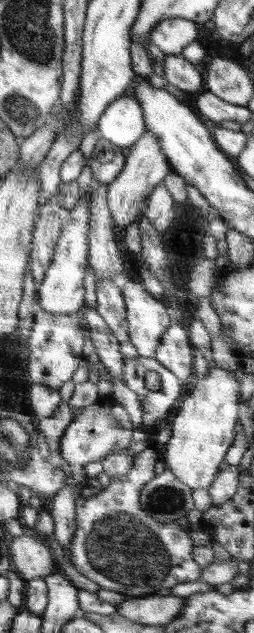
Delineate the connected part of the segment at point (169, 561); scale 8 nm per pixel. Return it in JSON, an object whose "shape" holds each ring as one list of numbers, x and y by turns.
{"shape":[[145,448,138,453,131,469,120,476,111,476,111,483,98,494,76,500,76,531,70,543,70,558,75,569,111,591,126,595,127,598,144,598,155,595,159,589,169,589,178,583,195,581,200,577,199,564,193,559,194,543,189,537,192,527,188,522,167,522,162,524,141,509,140,495,143,487,156,476,154,467,159,459,152,448]]}

